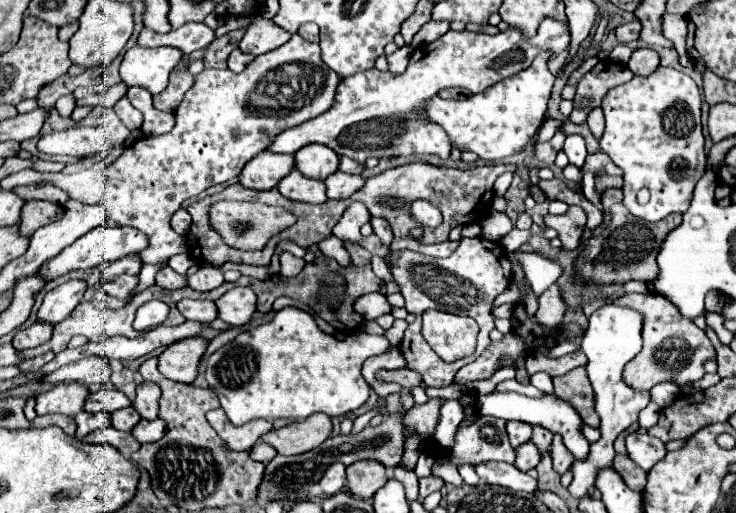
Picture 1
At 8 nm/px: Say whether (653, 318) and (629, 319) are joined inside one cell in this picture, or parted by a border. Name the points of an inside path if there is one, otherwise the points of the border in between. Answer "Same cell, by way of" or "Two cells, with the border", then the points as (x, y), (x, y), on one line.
Two cells, with the border (613, 301), (614, 304), (636, 309), (643, 316), (641, 333), (643, 348), (635, 358), (632, 358), (626, 364), (623, 374)

